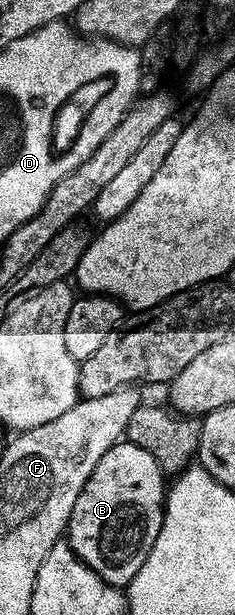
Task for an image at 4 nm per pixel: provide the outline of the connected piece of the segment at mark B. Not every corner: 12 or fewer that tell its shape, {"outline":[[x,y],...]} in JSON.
{"outline":[[118,442],[67,527],[69,549],[128,587],[159,536],[167,478]]}

